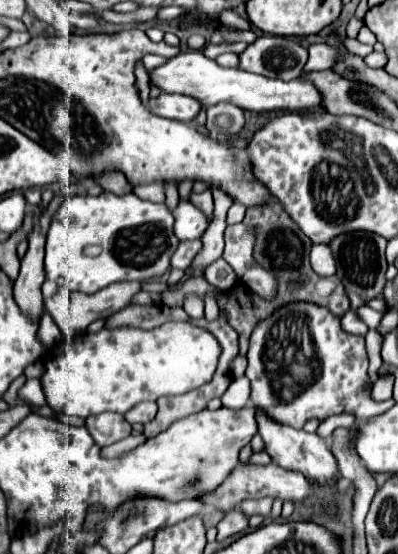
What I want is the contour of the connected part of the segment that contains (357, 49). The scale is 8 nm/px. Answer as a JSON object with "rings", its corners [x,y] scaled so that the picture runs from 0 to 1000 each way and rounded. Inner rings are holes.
{"rings":[[[864,70],[864,81],[874,81],[874,88],[879,88],[889,99],[905,99],[905,103],[920,103],[925,96],[940,92],[930,81],[905,78],[899,70]]]}

